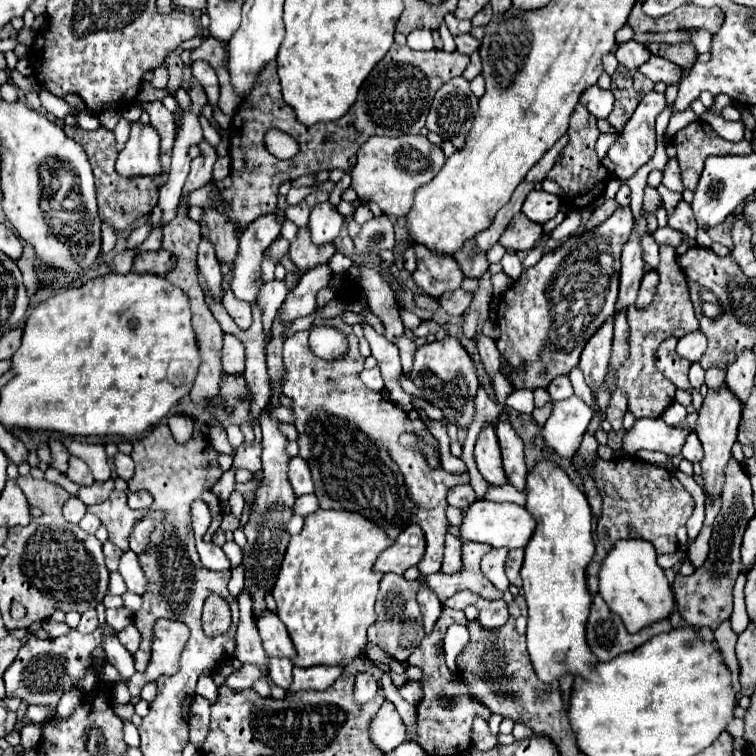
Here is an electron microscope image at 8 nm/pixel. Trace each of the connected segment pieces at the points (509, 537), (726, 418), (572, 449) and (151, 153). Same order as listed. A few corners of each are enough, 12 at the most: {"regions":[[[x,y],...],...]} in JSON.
{"regions":[[[476,500],[462,540],[524,548],[536,520],[518,504]],[[728,386],[708,390],[696,434],[704,488],[716,498],[742,416]],[[578,398],[554,402],[542,428],[548,452],[572,458],[592,420]],[[132,122],[116,170],[130,178],[160,174],[160,138]]]}

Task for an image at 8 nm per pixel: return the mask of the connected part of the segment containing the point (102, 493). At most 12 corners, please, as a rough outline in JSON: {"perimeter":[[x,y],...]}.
{"perimeter":[[114,480],[80,488],[86,506],[104,502],[114,490]]}

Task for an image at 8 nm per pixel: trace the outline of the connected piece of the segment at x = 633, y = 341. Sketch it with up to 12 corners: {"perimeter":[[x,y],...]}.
{"perimeter":[[660,246],[654,300],[630,306],[630,354],[614,384],[636,418],[660,418],[676,386],[654,364],[670,336],[698,330],[686,276]]}

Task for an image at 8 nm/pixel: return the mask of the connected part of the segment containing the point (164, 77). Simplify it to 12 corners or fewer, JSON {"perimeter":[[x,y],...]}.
{"perimeter":[[158,66],[150,84],[164,90],[168,82],[166,66]]}

